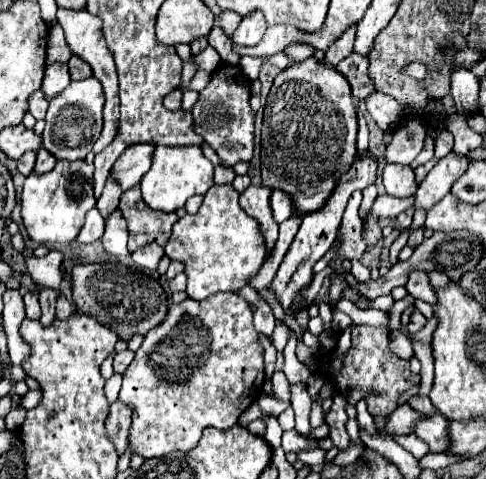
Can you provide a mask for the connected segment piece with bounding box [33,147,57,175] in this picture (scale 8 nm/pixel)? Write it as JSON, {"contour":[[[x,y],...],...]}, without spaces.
{"contour":[[[41,147],[41,149],[37,151],[37,163],[35,163],[35,169],[33,169],[33,171],[39,173],[39,175],[43,175],[43,173],[51,171],[51,169],[55,167],[55,163],[57,163],[57,159]]]}

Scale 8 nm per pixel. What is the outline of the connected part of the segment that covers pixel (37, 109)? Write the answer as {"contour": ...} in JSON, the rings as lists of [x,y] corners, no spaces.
{"contour":[[[41,91],[33,93],[33,99],[31,99],[31,107],[29,107],[29,113],[39,121],[39,119],[45,119],[45,113],[47,113],[47,101],[43,97]]]}

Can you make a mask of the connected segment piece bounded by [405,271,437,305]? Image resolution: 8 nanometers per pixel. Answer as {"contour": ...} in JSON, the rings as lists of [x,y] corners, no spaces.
{"contour":[[[413,271],[413,273],[409,275],[409,281],[407,281],[405,289],[407,289],[407,293],[413,295],[415,299],[429,301],[431,305],[437,303],[435,293],[433,293],[433,289],[431,289],[431,285],[429,285],[429,279],[427,279],[427,275],[421,273],[421,271]]]}

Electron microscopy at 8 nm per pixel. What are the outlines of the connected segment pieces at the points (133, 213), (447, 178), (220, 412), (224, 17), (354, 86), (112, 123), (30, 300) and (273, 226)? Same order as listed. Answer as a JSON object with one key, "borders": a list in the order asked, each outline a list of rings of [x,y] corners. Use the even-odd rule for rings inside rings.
{"borders":[[[[137,185],[123,191],[121,201],[119,201],[119,211],[123,213],[123,217],[129,225],[127,249],[131,253],[147,243],[165,245],[171,235],[171,227],[179,219],[175,213],[163,213],[163,211],[157,213],[157,211],[149,209],[145,205]]],[[[449,153],[447,157],[443,157],[419,185],[415,193],[415,207],[431,209],[437,201],[441,201],[441,197],[449,193],[451,185],[467,171],[467,165],[469,161],[465,155]]],[[[215,293],[205,301],[185,299],[183,303],[169,305],[165,321],[145,335],[133,363],[123,373],[119,399],[133,409],[129,445],[145,459],[163,457],[171,451],[189,451],[199,443],[205,427],[223,431],[235,425],[239,415],[263,393],[263,383],[263,345],[259,343],[251,309],[243,297],[237,293]]],[[[223,11],[217,21],[219,21],[219,25],[221,25],[221,29],[225,33],[233,35],[233,31],[237,29],[237,25],[241,23],[241,15],[239,13],[233,13],[233,11]]],[[[351,53],[347,59],[343,59],[337,67],[339,73],[345,75],[345,79],[351,85],[351,93],[355,99],[367,99],[375,93],[373,79],[369,77],[369,61],[361,55]]],[[[59,9],[57,11],[57,23],[63,27],[65,31],[65,39],[71,47],[71,51],[81,57],[83,61],[87,61],[93,67],[93,75],[103,83],[105,89],[105,107],[103,107],[103,117],[105,117],[105,125],[103,125],[103,133],[97,139],[93,153],[101,153],[115,137],[117,133],[117,121],[119,121],[119,97],[117,97],[117,71],[115,71],[115,61],[113,61],[113,53],[109,53],[109,47],[105,45],[105,37],[101,33],[101,19],[91,15],[89,11],[81,9],[81,11],[71,11],[71,9]]],[[[25,293],[25,313],[29,319],[39,319],[41,317],[41,307],[37,301],[35,293]]],[[[249,185],[247,191],[239,197],[239,205],[245,209],[245,213],[253,219],[259,221],[261,225],[261,233],[265,237],[265,245],[269,245],[269,249],[273,249],[275,241],[277,241],[277,221],[271,215],[271,207],[269,207],[269,195],[271,189],[267,187],[253,187]]]]}

